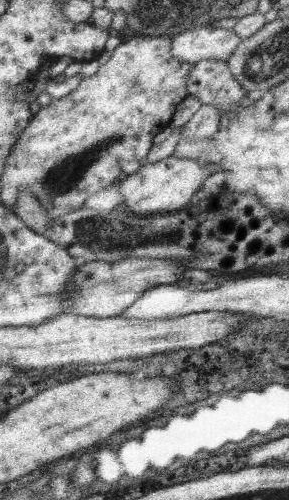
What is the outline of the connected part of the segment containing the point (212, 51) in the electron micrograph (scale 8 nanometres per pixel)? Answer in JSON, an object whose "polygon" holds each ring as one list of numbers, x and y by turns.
{"polygon":[[201,23,188,31,178,31,172,35,170,55,188,64,202,59,226,60,240,40,231,29]]}

